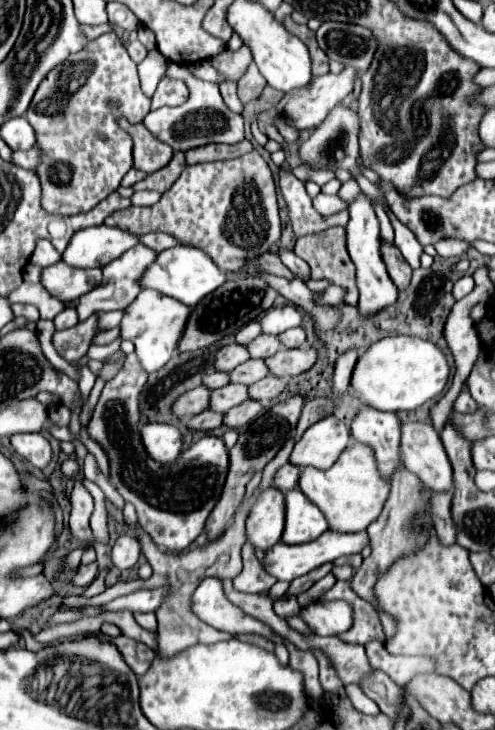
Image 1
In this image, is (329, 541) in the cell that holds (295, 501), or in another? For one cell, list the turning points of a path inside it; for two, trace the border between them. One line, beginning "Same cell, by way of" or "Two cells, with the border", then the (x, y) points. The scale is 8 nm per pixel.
Two cells, with the border (281, 541), (284, 544), (291, 545), (305, 544), (306, 542), (316, 540), (316, 538), (319, 538), (329, 529)

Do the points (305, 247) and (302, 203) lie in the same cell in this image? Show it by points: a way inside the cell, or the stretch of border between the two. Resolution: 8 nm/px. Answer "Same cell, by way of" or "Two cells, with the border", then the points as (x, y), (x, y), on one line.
Two cells, with the border (297, 239), (302, 238), (302, 236), (316, 235), (325, 232), (328, 228), (333, 228), (336, 226), (345, 227)

